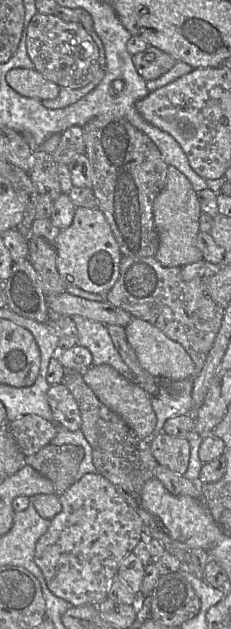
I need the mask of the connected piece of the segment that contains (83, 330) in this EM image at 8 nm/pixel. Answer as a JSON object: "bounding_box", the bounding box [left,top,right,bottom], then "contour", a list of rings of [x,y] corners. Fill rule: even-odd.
{"bounding_box":[70,315,135,382],"contour":[[[73,315],[70,318],[76,326],[77,345],[91,352],[92,364],[109,365],[123,377],[134,382],[135,374],[116,350],[106,325],[79,315]]]}

